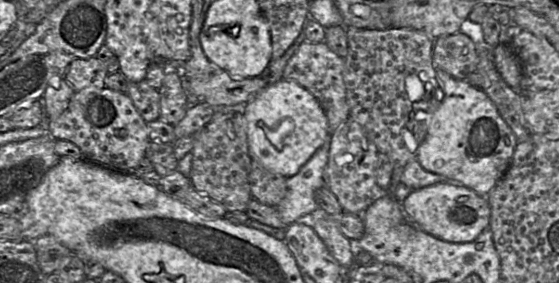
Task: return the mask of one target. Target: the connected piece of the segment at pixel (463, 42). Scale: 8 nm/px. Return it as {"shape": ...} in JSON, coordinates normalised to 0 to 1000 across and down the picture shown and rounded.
{"shape":[[[825,113],[787,127],[776,141],[773,205],[780,244],[832,283],[853,247],[855,163]]]}

